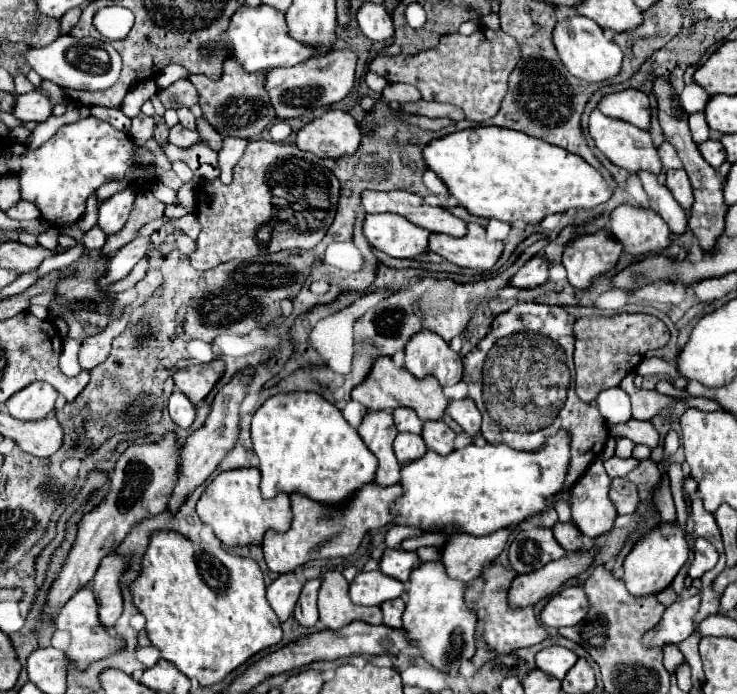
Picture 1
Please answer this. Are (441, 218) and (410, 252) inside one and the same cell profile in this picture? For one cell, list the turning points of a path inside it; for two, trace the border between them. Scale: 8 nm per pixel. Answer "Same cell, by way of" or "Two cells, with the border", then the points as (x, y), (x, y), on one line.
Two cells, with the border (367, 214), (398, 214), (408, 219), (408, 221), (414, 223), (414, 225), (419, 225), (420, 227), (427, 229), (431, 233)

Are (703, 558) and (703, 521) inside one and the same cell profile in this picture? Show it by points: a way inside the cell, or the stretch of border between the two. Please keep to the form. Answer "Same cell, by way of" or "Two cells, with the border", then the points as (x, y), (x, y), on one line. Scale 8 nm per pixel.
Two cells, with the border (698, 537), (710, 541), (710, 543), (712, 543), (712, 545), (716, 547), (718, 553), (721, 555), (718, 564), (714, 567), (714, 571)

